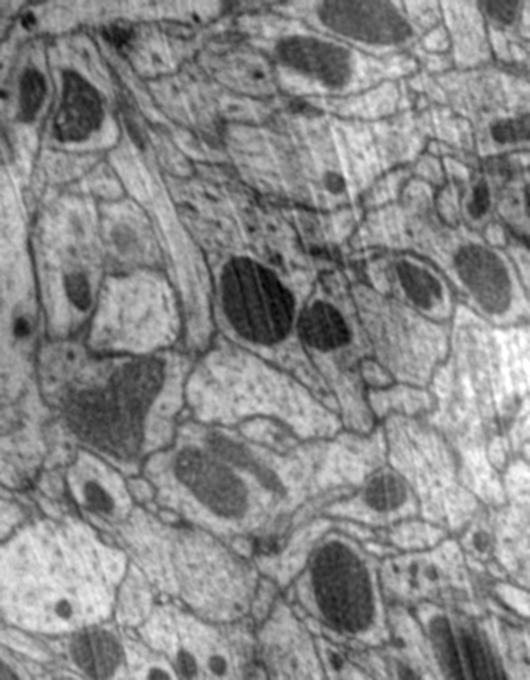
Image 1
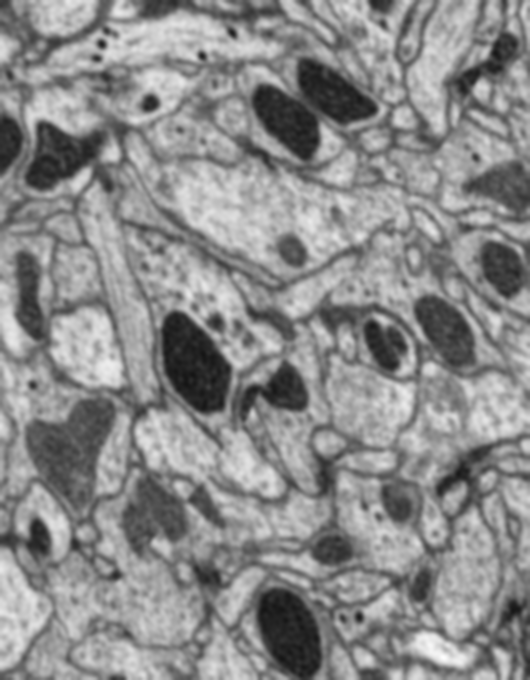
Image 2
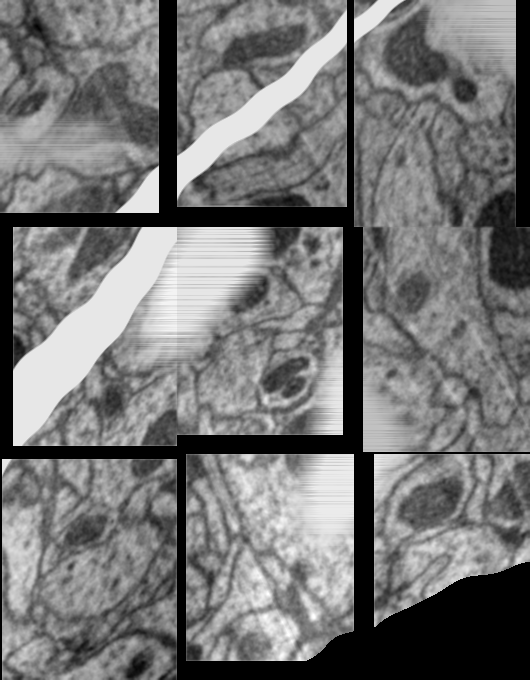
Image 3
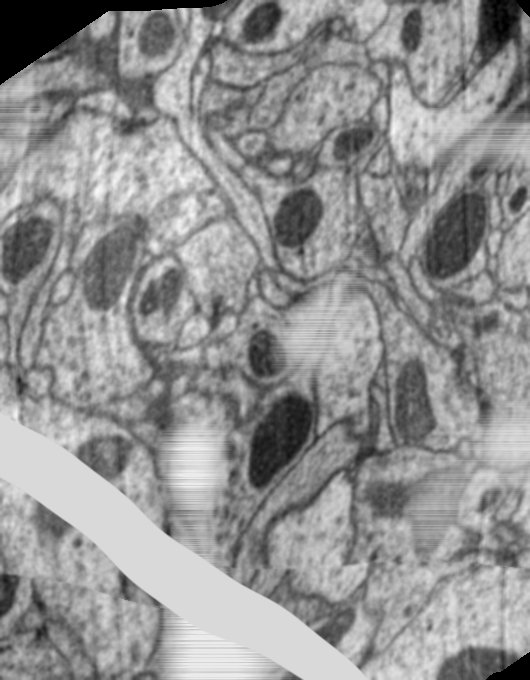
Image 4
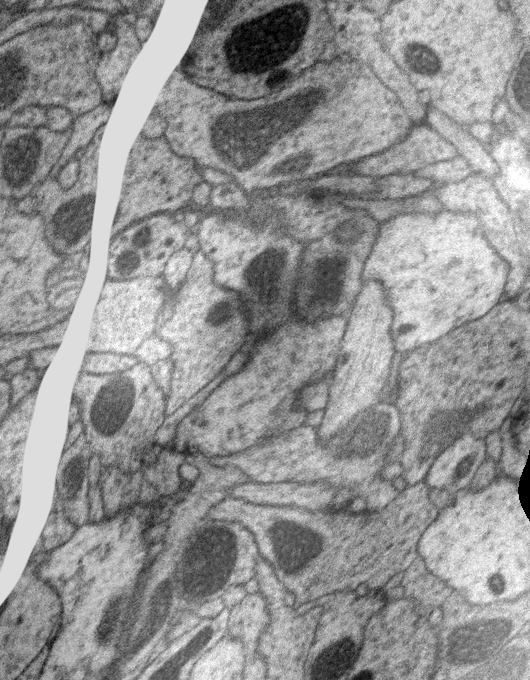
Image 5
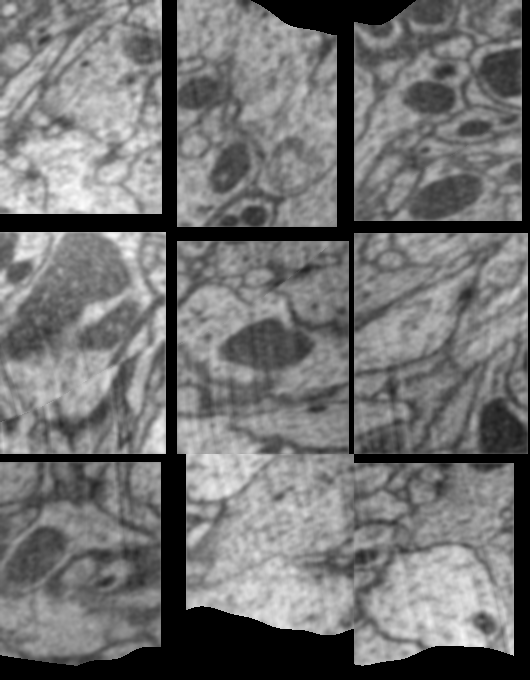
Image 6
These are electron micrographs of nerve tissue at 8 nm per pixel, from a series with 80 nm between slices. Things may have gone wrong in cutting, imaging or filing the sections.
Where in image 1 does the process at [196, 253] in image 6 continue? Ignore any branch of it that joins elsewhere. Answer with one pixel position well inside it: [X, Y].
[491, 283]

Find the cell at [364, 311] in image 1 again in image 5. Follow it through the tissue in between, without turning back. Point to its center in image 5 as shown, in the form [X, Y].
[126, 313]

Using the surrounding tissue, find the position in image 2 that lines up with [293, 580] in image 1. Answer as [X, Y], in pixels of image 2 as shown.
[245, 619]

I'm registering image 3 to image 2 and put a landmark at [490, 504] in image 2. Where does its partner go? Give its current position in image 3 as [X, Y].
[170, 559]

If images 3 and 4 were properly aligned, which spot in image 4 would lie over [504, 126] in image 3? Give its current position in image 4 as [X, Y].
[11, 676]

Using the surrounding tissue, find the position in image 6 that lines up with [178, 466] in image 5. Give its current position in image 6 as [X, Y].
[489, 284]

